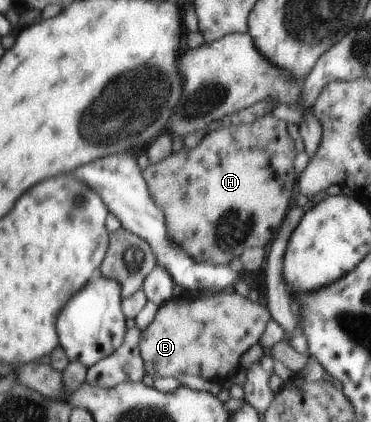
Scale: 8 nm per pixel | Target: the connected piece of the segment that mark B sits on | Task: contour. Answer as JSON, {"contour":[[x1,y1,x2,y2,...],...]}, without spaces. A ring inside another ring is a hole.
{"contour":[[217,292,211,296,190,299,173,297,159,307,154,321,141,331,139,349,146,374,154,380,162,377,180,378,182,375,199,376,213,381,226,381,241,367,240,359,246,351,260,341,271,316,268,309,258,302,250,301,236,292]]}

